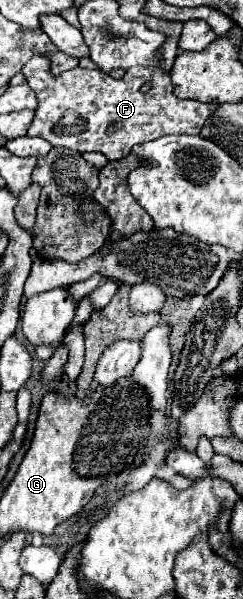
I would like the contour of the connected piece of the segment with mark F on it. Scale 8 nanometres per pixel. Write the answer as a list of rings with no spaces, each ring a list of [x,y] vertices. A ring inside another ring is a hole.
[[[34,55],[34,59],[24,65],[22,73],[38,99],[38,109],[28,131],[30,137],[42,137],[52,147],[64,147],[78,153],[98,151],[110,161],[118,161],[128,155],[132,145],[152,141],[162,135],[198,135],[212,113],[212,107],[206,103],[176,97],[170,75],[162,69],[132,67],[122,79],[112,79],[110,75],[100,73],[100,69],[88,71],[76,67],[52,77],[50,61],[44,55]],[[144,81],[152,81],[152,89],[148,93],[140,91]]]

